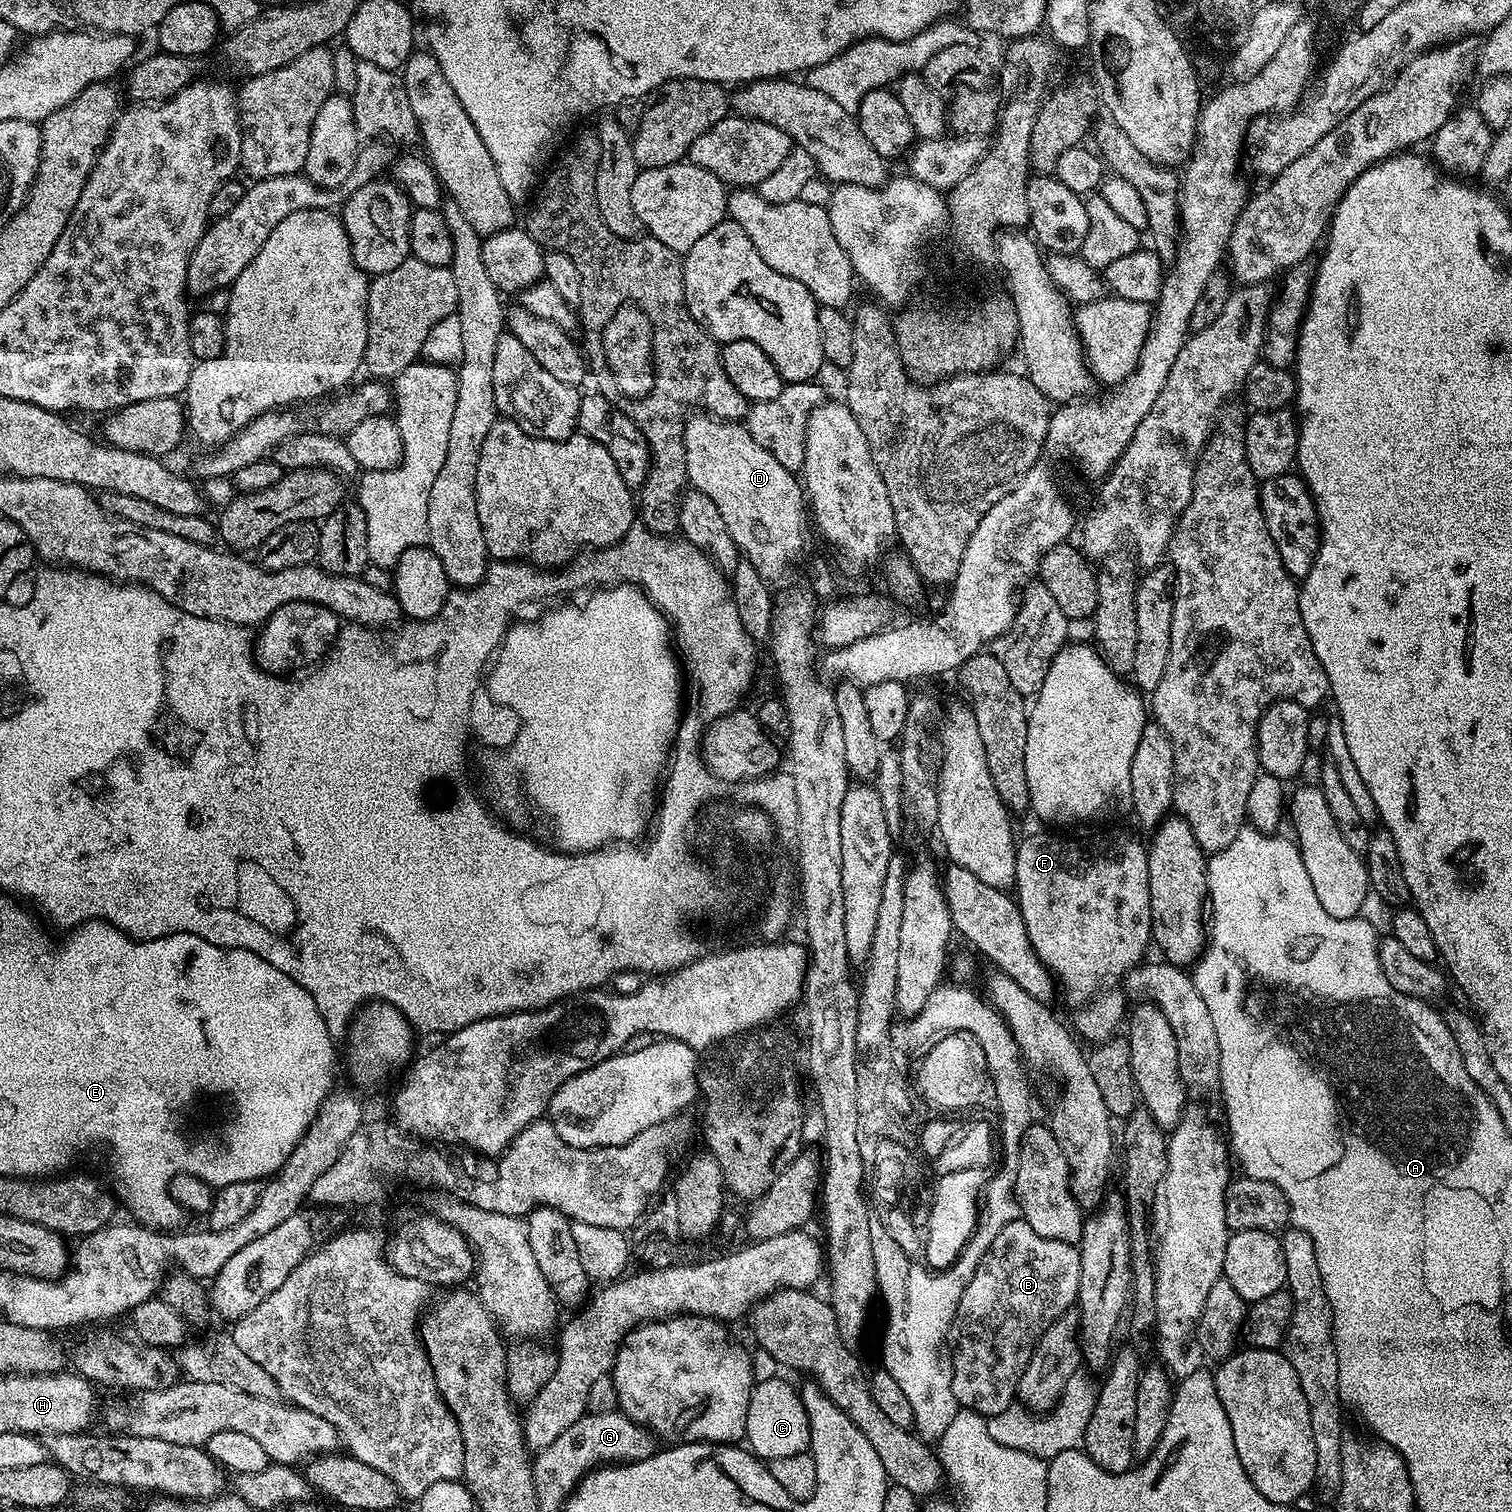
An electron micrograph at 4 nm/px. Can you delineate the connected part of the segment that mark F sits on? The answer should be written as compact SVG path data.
M1036 832L1033 836L1022 839L1016 845L1016 882L1014 885L1014 899L1019 904L1022 918L1025 920L1026 932L1033 950L1038 959L1048 968L1059 991L1062 993L1062 1002L1072 1011L1071 1027L1081 1041L1092 1040L1093 1045L1101 1044L1103 1040L1110 1040L1117 1035L1116 1028L1125 1023L1126 1008L1124 1012L1124 988L1120 983L1124 975L1135 969L1145 959L1144 951L1152 940L1152 915L1150 914L1150 882L1148 881L1148 850L1142 843L1139 844L1128 832L1064 832L1055 836L1052 832Z

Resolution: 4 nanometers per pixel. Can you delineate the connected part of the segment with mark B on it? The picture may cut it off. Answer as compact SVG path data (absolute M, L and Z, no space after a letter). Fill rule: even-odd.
M1023 1218L1002 1227L968 1280L966 1290L962 1290L958 1310L952 1313L952 1325L946 1337L946 1348L952 1362L954 1398L960 1408L969 1408L979 1416L989 1418L1013 1407L1019 1379L1040 1336L1076 1304L1079 1277L1080 1250L1077 1245L1042 1238L1042 1234L1034 1234L1034 1229Z

